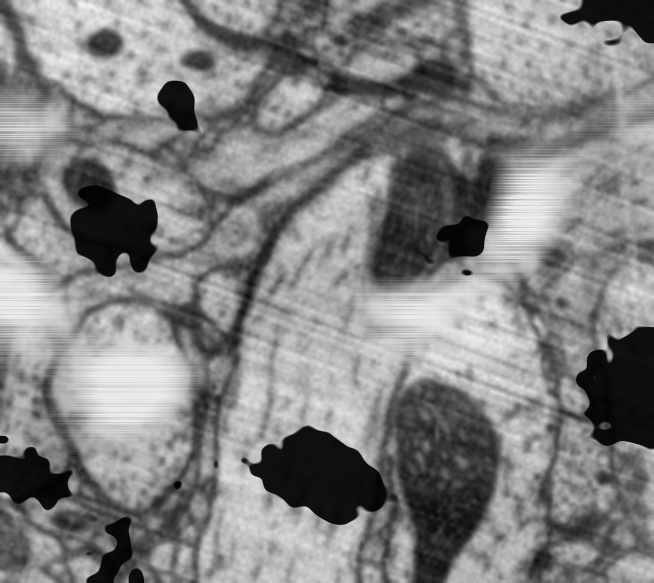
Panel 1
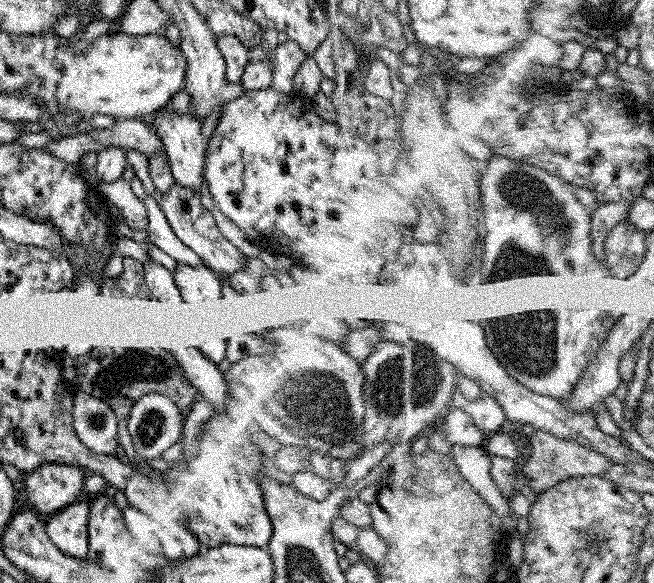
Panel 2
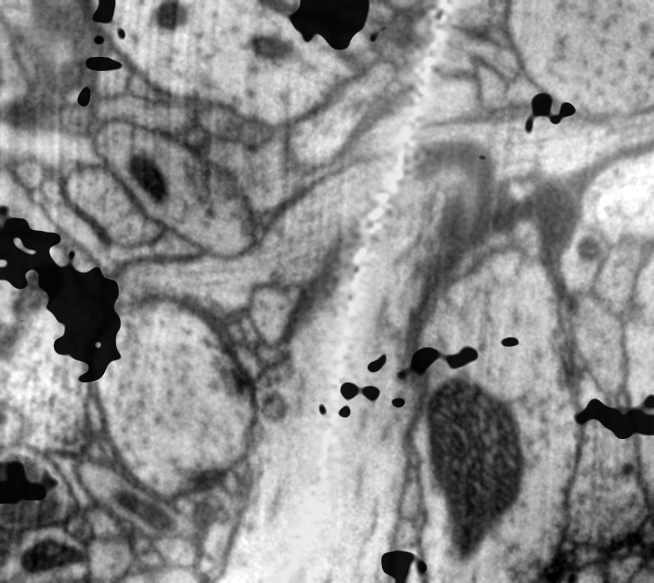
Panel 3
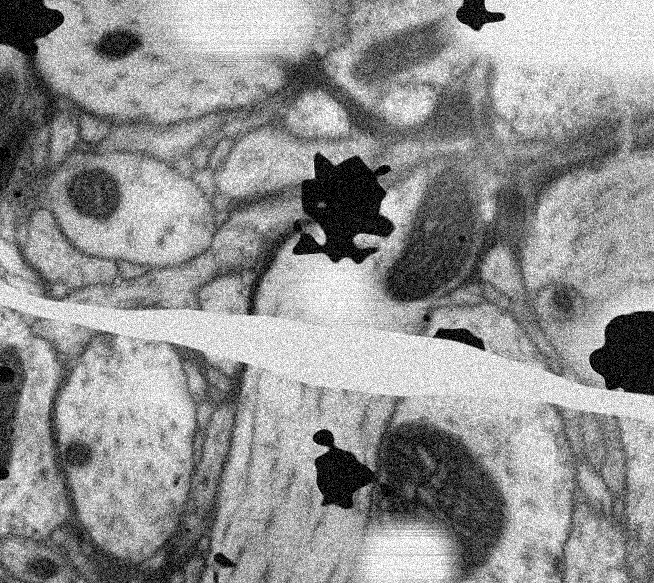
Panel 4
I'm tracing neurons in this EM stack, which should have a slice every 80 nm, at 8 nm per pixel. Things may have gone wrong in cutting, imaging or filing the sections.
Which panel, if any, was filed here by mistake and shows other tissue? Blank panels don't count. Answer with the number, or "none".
2

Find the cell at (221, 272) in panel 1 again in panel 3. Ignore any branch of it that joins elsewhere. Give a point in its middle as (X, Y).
(271, 313)

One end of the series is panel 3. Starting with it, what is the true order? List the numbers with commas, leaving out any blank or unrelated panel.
3, 1, 4

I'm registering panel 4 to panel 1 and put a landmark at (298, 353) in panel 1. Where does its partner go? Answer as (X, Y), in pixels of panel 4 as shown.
(293, 404)

